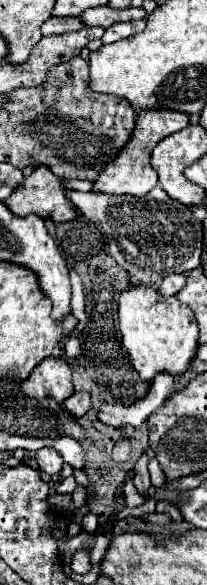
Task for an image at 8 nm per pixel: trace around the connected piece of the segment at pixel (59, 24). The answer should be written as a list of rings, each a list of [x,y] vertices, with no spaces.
[[[50,17],[42,23],[42,35],[58,35],[66,31],[82,29],[82,21],[78,17]]]

